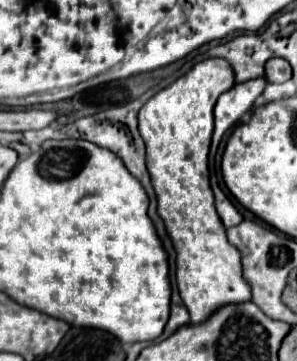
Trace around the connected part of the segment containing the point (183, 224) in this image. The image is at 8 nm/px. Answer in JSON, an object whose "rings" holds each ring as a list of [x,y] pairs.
{"rings":[[[212,57],[196,63],[186,75],[158,91],[144,103],[138,113],[138,131],[146,143],[146,165],[152,177],[152,185],[158,199],[158,215],[166,225],[166,233],[176,249],[176,281],[180,297],[192,317],[192,323],[200,323],[210,317],[218,305],[250,301],[248,283],[242,277],[240,251],[228,243],[226,231],[220,225],[220,217],[214,209],[214,195],[208,179],[208,151],[212,137],[212,111],[218,97],[234,85],[234,69],[226,59]]]}

